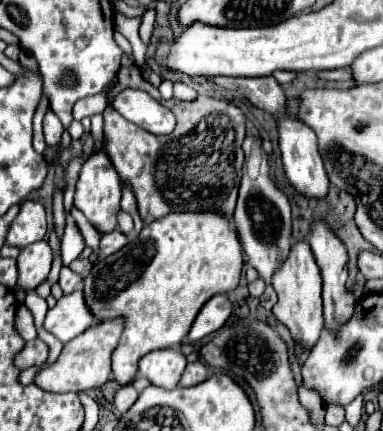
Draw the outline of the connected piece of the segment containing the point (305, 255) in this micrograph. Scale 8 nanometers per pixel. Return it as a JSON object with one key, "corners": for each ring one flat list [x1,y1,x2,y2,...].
{"corners":[[294,242,290,256,282,264,282,268,272,276,272,286,278,294,278,302,272,308,272,314,290,330,294,342,302,344,306,350,312,350,312,346,316,346,316,342,320,340,324,318,322,318,322,278,308,242]]}

